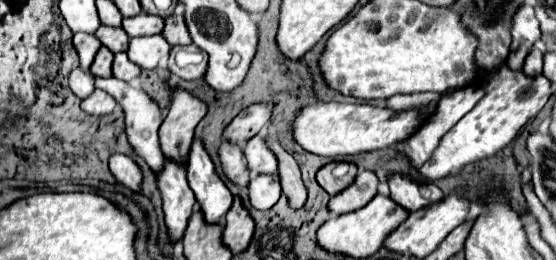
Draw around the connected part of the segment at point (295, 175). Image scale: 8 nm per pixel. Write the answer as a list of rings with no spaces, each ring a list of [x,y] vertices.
[[[270,138],[268,146],[276,152],[278,156],[278,172],[280,172],[280,180],[282,180],[282,190],[284,194],[290,198],[290,204],[294,208],[300,208],[306,202],[306,188],[302,184],[300,178],[300,168],[296,164],[296,160],[280,146],[278,140]]]

